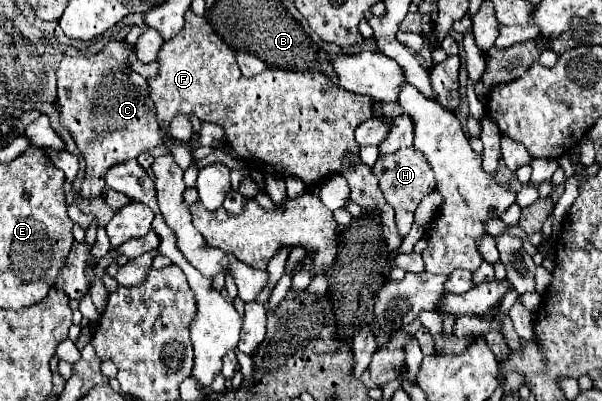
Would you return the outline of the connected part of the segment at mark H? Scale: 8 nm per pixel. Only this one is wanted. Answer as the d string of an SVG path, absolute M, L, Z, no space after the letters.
M409 147L409 149L397 151L397 153L391 153L391 155L379 155L379 159L371 167L371 171L379 177L379 187L385 195L387 203L395 209L399 233L401 233L401 237L405 237L413 225L413 213L415 213L417 205L421 203L421 199L427 193L431 193L435 189L435 177L433 177L431 167L427 165L425 157L417 149Z

